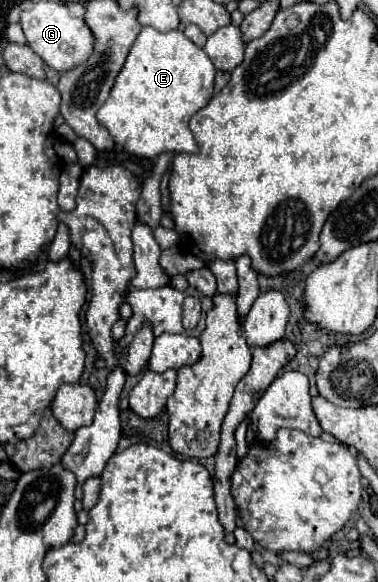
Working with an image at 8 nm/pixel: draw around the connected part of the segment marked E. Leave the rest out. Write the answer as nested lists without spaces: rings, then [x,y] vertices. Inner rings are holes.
[[[144,27],[116,77],[108,101],[98,111],[98,121],[118,145],[138,157],[152,159],[162,153],[196,153],[198,147],[188,121],[212,99],[214,75],[216,67],[210,57],[182,31],[160,33]]]

